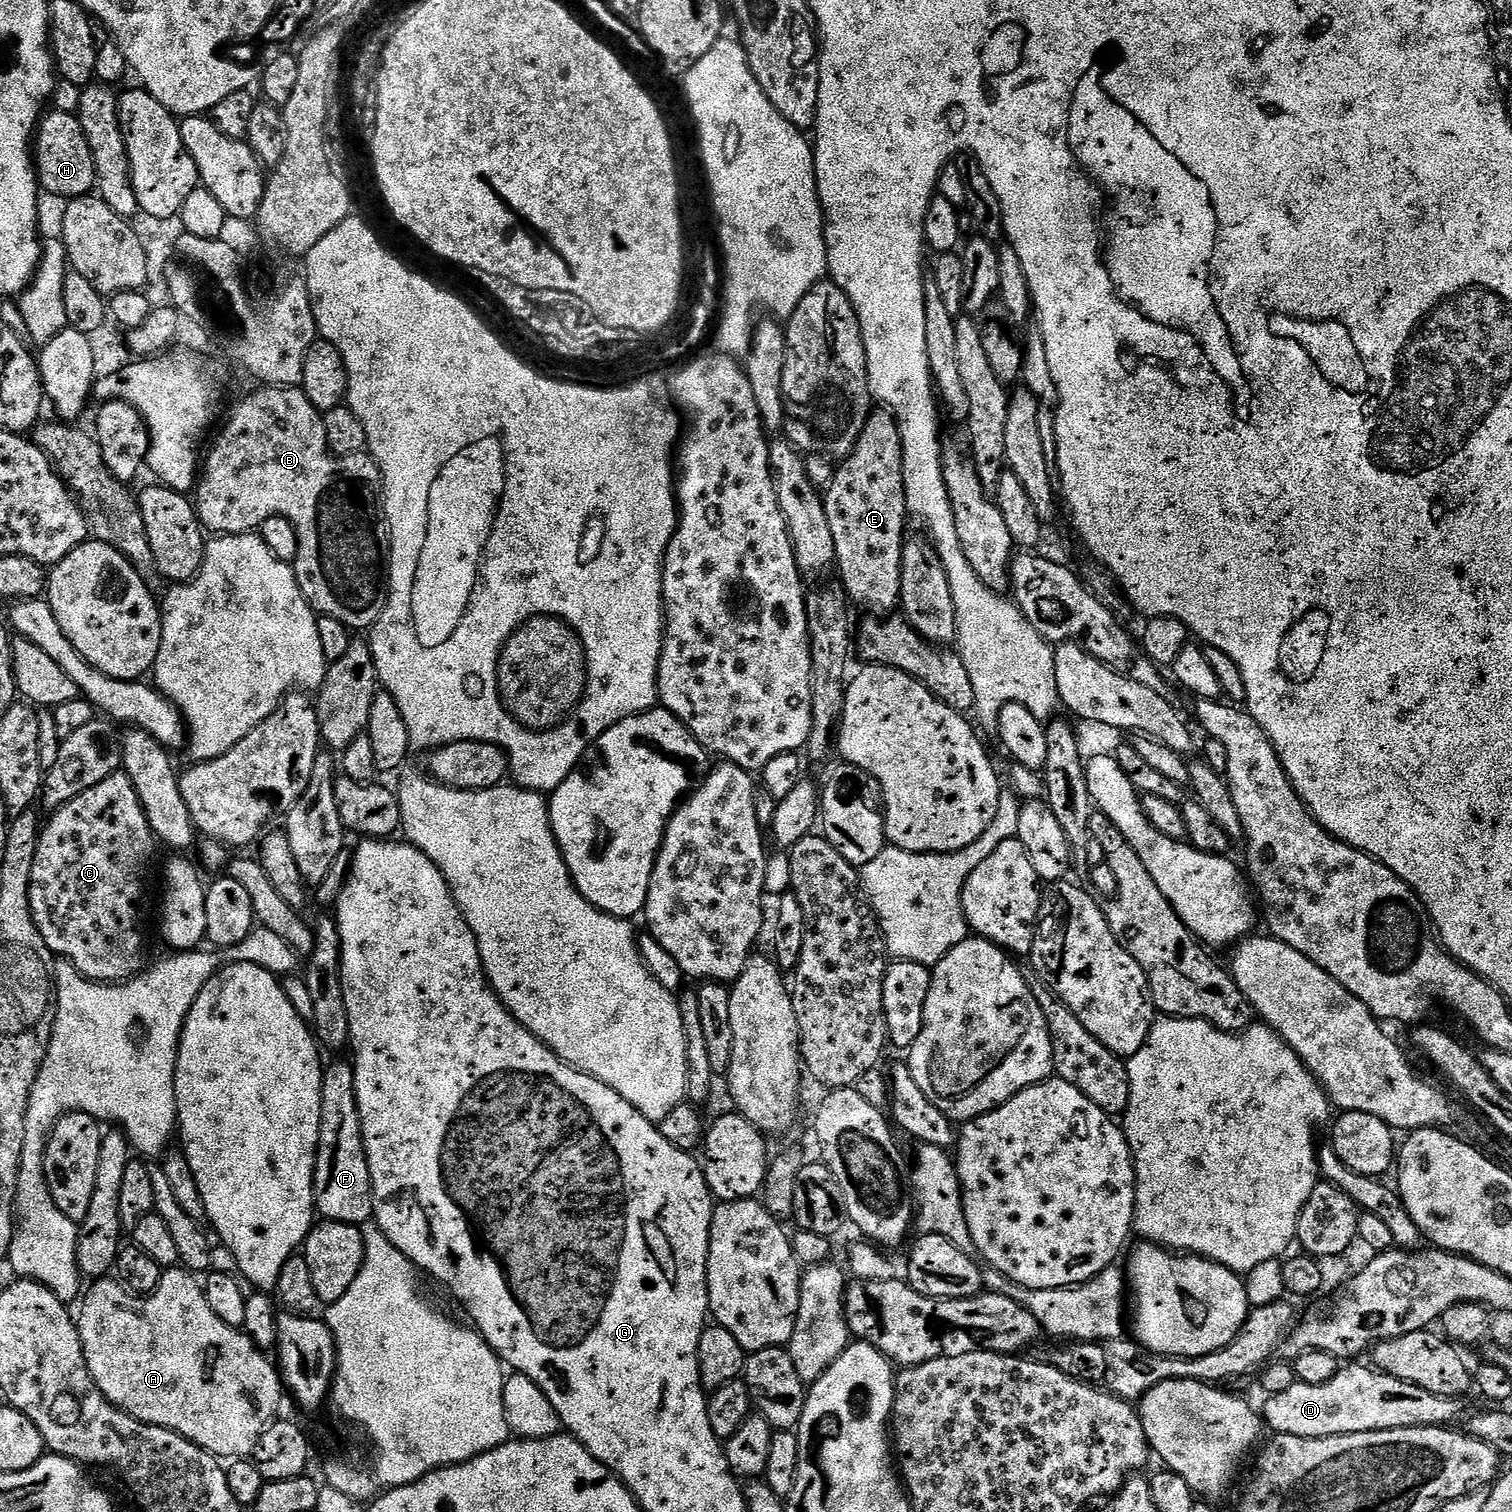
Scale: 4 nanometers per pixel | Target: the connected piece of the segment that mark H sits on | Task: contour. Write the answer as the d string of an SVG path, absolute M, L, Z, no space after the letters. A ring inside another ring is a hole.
M75 111L51 112L41 119L34 137L34 163L40 187L47 195L49 192L52 196L64 196L65 201L77 200L96 188L94 154Z

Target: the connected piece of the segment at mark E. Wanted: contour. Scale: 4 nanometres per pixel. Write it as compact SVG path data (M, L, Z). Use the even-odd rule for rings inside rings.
M880 406L869 414L857 444L835 469L832 484L823 497L830 534L834 534L834 564L838 572L840 568L839 583L849 601L861 604L868 614L895 613L892 611L900 608L904 519L909 519L910 513L904 497L900 427L887 408Z

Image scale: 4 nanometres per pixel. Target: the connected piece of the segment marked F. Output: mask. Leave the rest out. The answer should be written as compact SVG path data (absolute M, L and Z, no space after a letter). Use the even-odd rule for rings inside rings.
M340 1060L337 1064L328 1064L324 1070L324 1085L322 1086L322 1122L320 1123L320 1147L316 1150L316 1212L323 1217L324 1220L333 1220L334 1222L342 1222L343 1224L354 1224L363 1226L373 1219L372 1211L372 1179L370 1178L370 1166L366 1158L366 1150L364 1149L364 1139L362 1138L362 1122L360 1121L360 1111L358 1110L358 1102L356 1101L356 1070L351 1063L348 1064L344 1060Z

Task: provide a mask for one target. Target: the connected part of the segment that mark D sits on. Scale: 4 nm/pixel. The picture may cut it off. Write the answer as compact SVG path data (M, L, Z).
M1360 1362L1353 1368L1341 1367L1336 1377L1325 1384L1302 1384L1295 1382L1288 1390L1276 1395L1269 1395L1262 1408L1262 1420L1273 1428L1273 1433L1294 1438L1330 1438L1342 1434L1358 1434L1359 1432L1377 1432L1378 1430L1394 1430L1395 1428L1418 1428L1421 1426L1440 1426L1452 1416L1453 1401L1432 1395L1410 1382L1390 1376L1387 1372L1363 1368Z

